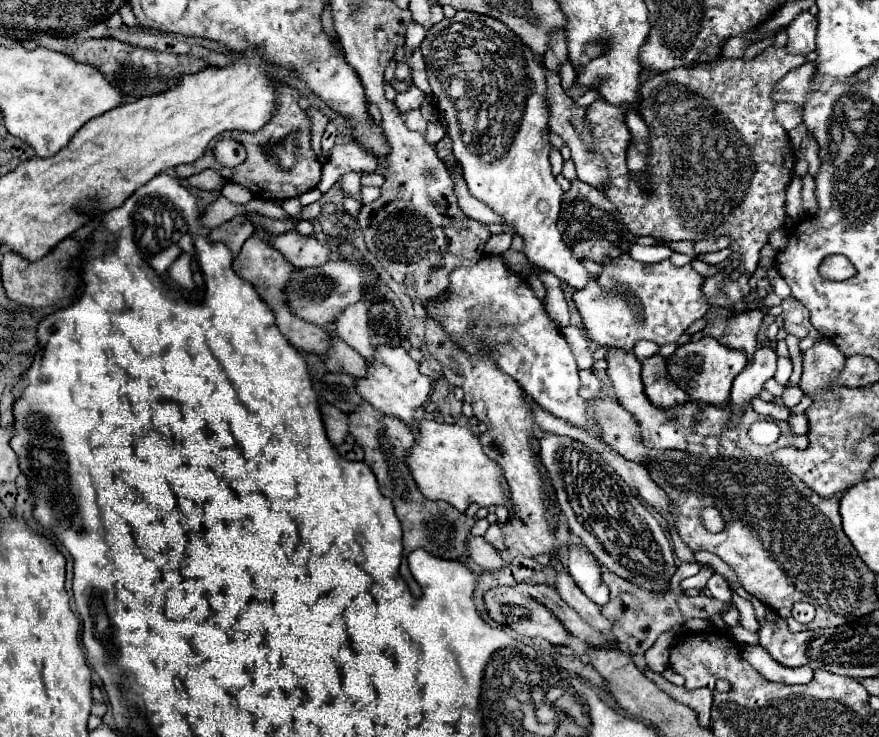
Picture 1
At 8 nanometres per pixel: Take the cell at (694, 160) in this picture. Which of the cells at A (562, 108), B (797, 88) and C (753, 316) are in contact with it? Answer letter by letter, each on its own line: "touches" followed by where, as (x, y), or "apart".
A: touches (593, 150)
B: touches (782, 78)
C: apart

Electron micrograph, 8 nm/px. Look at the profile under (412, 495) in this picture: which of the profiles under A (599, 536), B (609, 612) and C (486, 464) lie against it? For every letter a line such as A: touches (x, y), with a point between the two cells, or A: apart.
A: apart
B: apart
C: touches (418, 485)

